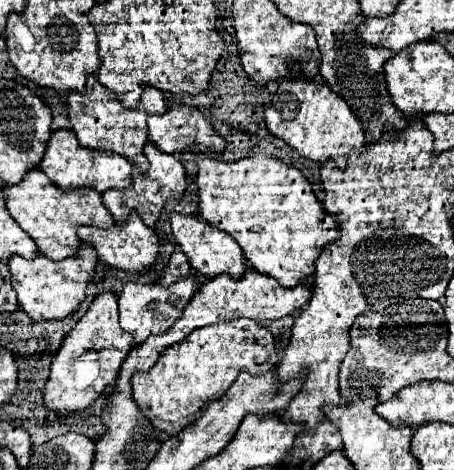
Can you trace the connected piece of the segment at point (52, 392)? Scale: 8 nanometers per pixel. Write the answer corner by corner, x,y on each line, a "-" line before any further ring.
113,293
97,295
89,311
65,337
59,353
51,363
49,379
43,389
45,407
55,413
79,413
87,409
117,379
119,367
133,345
135,345
133,337
119,327
117,295

